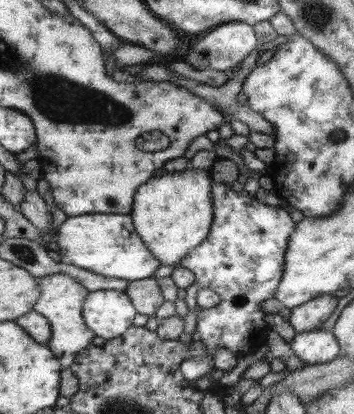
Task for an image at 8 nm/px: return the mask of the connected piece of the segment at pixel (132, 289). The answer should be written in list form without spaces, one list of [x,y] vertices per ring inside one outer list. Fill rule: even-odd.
[[[154,277],[146,280],[129,281],[124,290],[140,314],[146,316],[155,316],[155,312],[165,302],[164,297],[158,286],[158,280]]]

